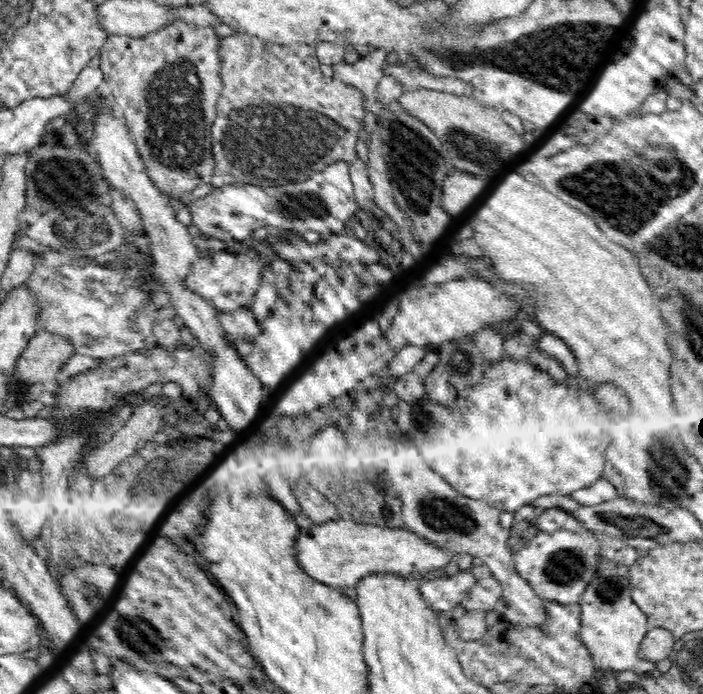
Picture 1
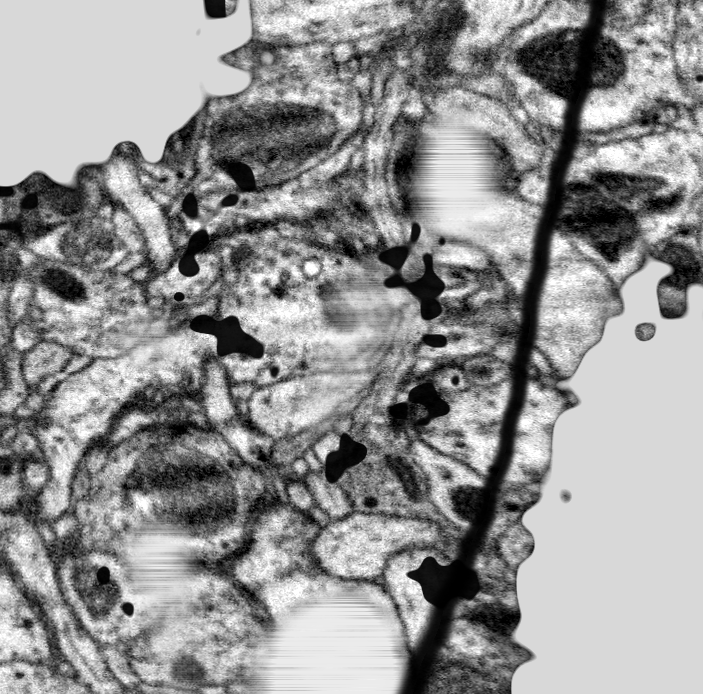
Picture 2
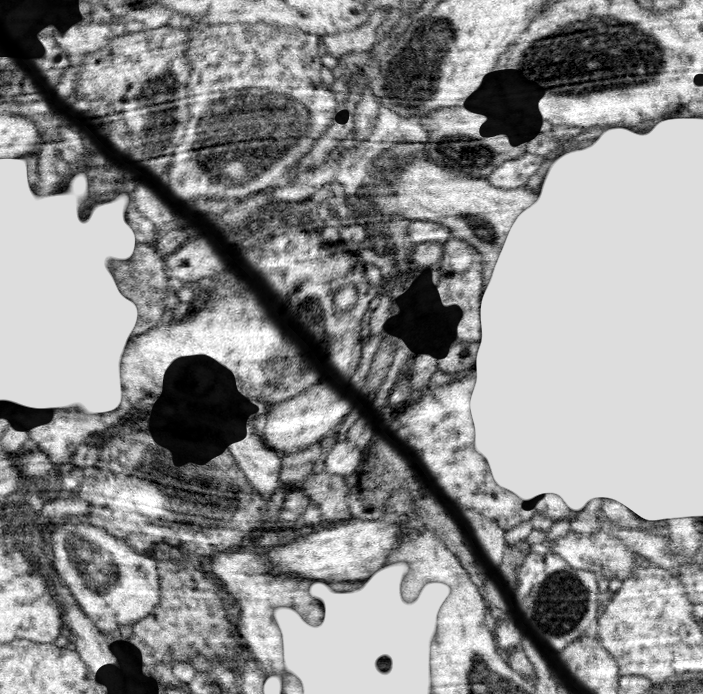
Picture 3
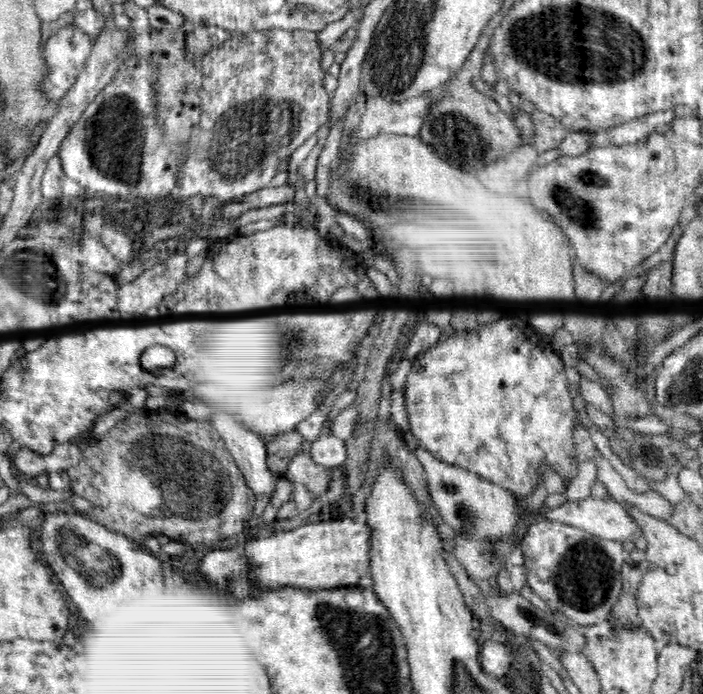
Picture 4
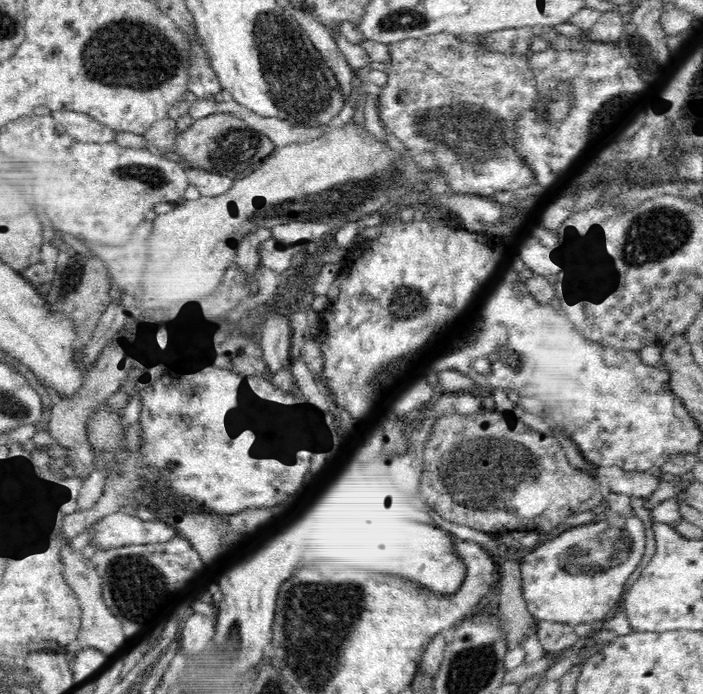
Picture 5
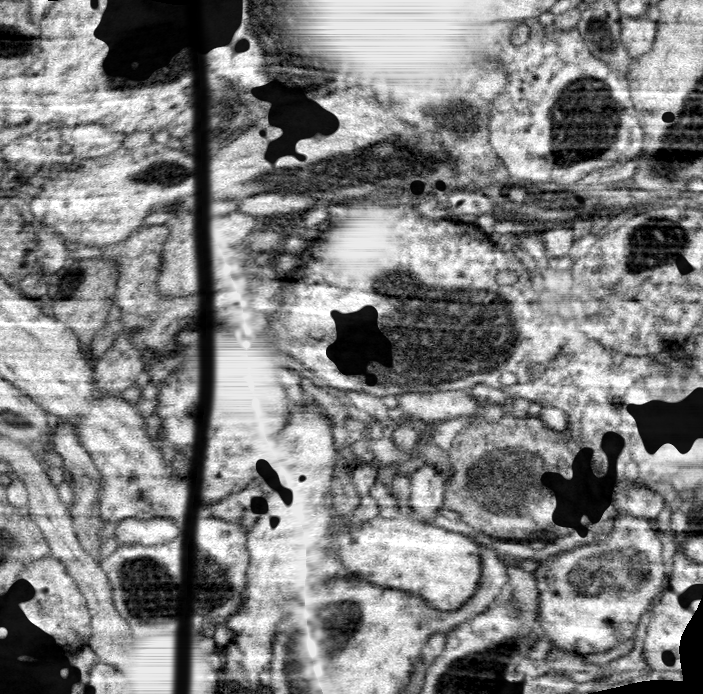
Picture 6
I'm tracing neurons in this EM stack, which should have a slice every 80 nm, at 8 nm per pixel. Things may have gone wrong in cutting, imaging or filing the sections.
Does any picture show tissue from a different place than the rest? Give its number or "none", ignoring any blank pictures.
none

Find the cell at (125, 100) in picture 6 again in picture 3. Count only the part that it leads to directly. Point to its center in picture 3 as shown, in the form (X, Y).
(588, 63)

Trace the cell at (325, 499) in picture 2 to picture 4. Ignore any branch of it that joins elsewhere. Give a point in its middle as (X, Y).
(300, 466)

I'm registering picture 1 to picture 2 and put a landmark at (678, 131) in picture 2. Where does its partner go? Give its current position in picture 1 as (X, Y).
(687, 108)

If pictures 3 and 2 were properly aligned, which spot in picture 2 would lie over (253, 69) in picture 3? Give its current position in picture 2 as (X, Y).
(268, 86)

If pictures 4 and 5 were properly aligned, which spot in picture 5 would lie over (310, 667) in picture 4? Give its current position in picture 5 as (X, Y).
(376, 643)

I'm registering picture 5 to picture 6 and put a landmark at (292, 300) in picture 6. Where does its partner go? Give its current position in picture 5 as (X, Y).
(324, 331)

